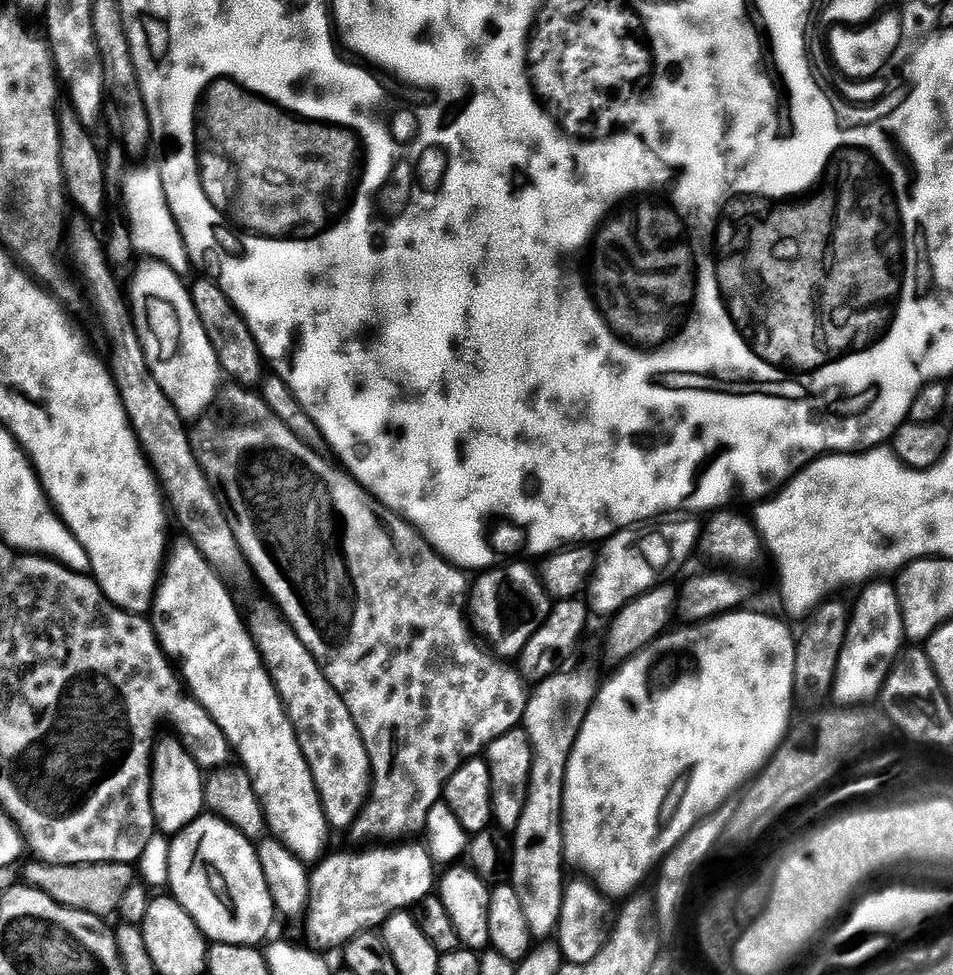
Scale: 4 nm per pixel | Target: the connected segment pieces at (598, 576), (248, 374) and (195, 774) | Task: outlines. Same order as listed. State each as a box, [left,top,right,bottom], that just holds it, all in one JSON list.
[[586,518,702,618],[190,279,266,389],[151,739,205,836]]

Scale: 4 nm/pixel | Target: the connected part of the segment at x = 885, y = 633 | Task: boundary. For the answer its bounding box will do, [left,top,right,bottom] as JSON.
[831,582,905,704]

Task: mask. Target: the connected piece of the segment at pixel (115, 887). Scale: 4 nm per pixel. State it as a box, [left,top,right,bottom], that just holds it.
[23,862,138,917]

